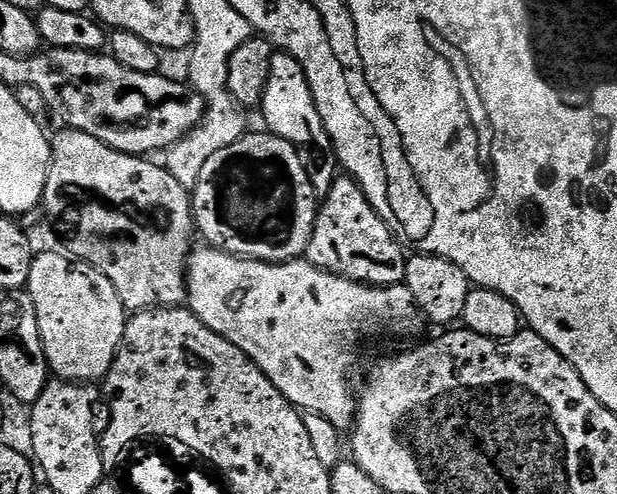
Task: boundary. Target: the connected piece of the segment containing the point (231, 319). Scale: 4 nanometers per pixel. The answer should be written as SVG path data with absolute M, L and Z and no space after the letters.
M201 245L201 248L199 247L190 250L187 264L188 310L197 315L199 321L203 321L203 325L207 325L207 329L219 333L219 337L231 341L231 345L238 347L270 379L275 385L275 389L279 389L279 393L283 393L283 397L287 397L287 401L293 404L294 407L302 412L314 411L320 415L325 415L327 421L331 421L331 425L335 425L335 429L339 429L343 433L348 432L353 426L353 420L357 413L355 391L349 388L349 374L352 373L353 366L357 363L357 346L364 341L365 334L369 330L393 331L396 327L401 327L404 323L412 321L413 315L416 316L418 314L418 309L416 303L413 302L409 288L404 285L370 287L368 283L356 283L350 279L343 279L339 275L333 275L330 271L319 269L314 263L309 262L304 257L293 259L289 263L264 263L258 259L244 259L242 255L229 255L225 251L219 251L216 247L208 245Z

